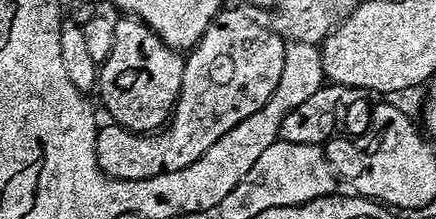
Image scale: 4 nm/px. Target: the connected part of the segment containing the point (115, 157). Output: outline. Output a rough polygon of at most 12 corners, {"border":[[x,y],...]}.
{"border":[[214,17],[186,54],[166,126],[95,134],[97,167],[153,179],[199,163],[233,119],[219,119]]}

